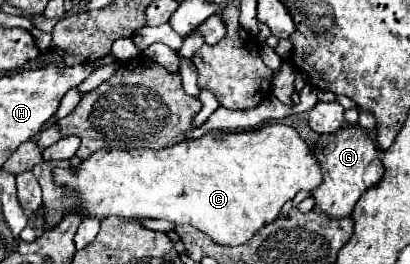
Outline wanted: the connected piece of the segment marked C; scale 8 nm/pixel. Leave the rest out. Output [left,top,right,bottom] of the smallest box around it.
[54,124,322,246]

